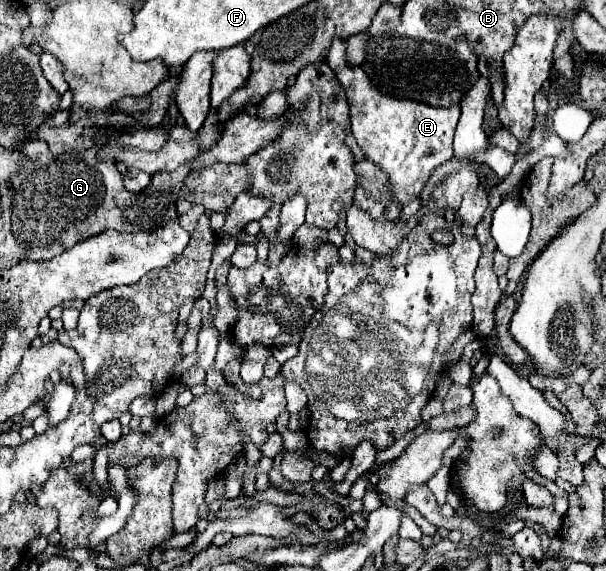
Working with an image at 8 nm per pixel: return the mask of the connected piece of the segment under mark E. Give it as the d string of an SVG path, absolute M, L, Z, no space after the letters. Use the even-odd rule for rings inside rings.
M333 39L325 61L335 71L339 83L347 91L347 99L351 105L353 137L365 157L385 171L397 203L407 205L421 193L433 169L453 157L453 133L459 121L459 107L455 105L439 109L421 101L383 95L381 91L377 91L377 87L373 87L361 67L349 65L345 51L347 39Z

